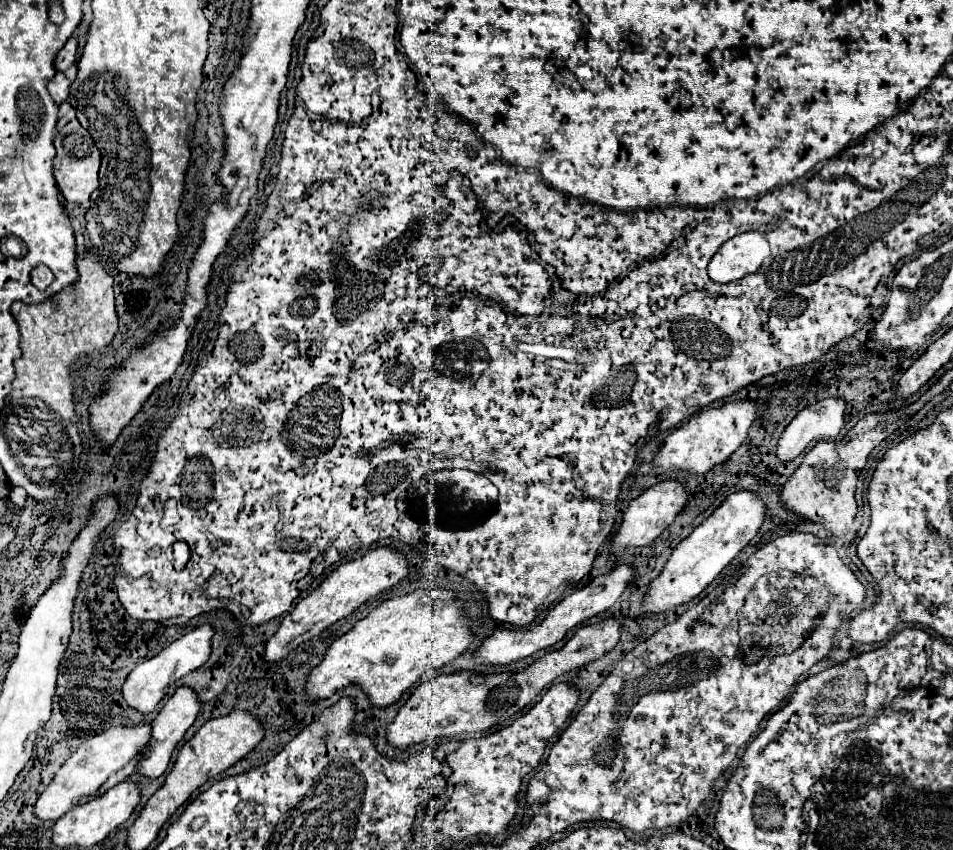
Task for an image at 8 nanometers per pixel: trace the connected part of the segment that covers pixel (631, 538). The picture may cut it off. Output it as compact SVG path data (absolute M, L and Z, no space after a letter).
M661 481L653 487L649 487L645 493L641 493L637 499L633 499L627 507L627 511L623 513L623 521L621 527L617 531L617 535L613 537L613 545L617 549L625 549L625 547L645 547L651 545L663 529L667 529L673 519L677 517L677 513L683 509L683 505L687 503L687 489L675 481Z

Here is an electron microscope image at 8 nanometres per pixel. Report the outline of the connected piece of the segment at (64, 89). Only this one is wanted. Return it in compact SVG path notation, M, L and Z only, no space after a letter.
M57 73L57 75L49 81L47 89L49 89L55 105L61 105L61 103L67 99L67 95L69 95L69 85L71 85L71 81L65 77L65 73Z

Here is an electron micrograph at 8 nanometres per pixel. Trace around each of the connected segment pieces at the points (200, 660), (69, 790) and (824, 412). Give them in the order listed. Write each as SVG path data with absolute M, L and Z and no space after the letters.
M201 625L201 627L193 629L193 631L189 631L187 635L183 635L181 639L173 641L167 649L163 649L153 659L137 665L129 673L129 677L125 679L125 683L121 687L121 693L123 693L125 703L131 709L141 711L143 715L145 713L151 713L159 705L159 701L165 697L169 685L173 685L183 675L199 669L209 659L209 655L211 655L211 637L213 637L213 629L209 625Z
M149 723L137 725L137 727L111 727L95 737L89 737L83 741L77 751L61 765L61 769L55 773L53 781L45 787L45 791L39 795L39 799L33 805L33 813L41 821L57 821L67 811L91 801L93 797L103 795L117 783L125 781L131 773L135 773L137 763L141 759L143 749L147 747L149 735Z
M841 397L823 399L803 409L783 431L777 443L779 463L799 457L813 441L835 439L845 423L845 401Z

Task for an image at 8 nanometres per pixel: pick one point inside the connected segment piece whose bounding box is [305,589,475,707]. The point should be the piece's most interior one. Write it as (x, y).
(385, 653)

